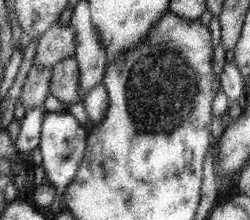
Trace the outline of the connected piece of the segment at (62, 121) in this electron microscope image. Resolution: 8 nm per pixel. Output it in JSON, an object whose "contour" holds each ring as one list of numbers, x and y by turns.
{"contour":[[67,111,48,112,42,117,39,148,42,154,42,165,45,177,50,180,58,193,65,191,75,179,76,170,87,149,87,135,85,125,82,126,72,114]]}

